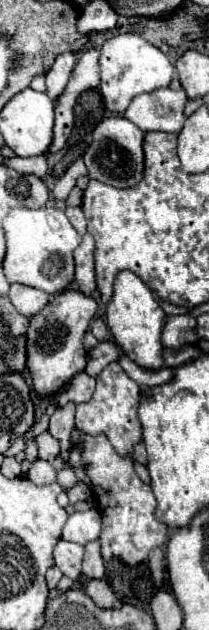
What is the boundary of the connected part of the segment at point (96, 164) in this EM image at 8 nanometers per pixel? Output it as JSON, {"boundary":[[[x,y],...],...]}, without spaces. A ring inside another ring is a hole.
{"boundary":[[[111,116],[101,120],[93,130],[93,140],[83,154],[83,162],[89,170],[89,178],[115,186],[115,188],[133,188],[143,178],[143,136],[133,122],[123,116]]]}

